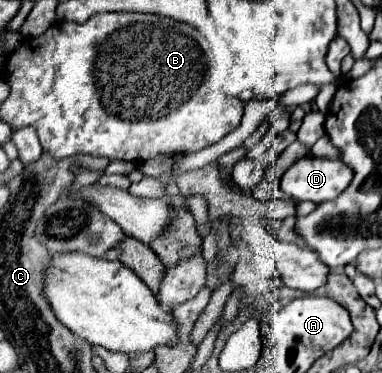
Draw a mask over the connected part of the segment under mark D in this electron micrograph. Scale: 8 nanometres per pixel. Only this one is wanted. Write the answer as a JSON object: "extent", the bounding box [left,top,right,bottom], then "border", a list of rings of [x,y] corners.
{"extent":[282,157,354,201],"border":[[[302,157],[282,179],[282,191],[300,201],[330,201],[336,199],[352,181],[354,171],[344,161]]]}

